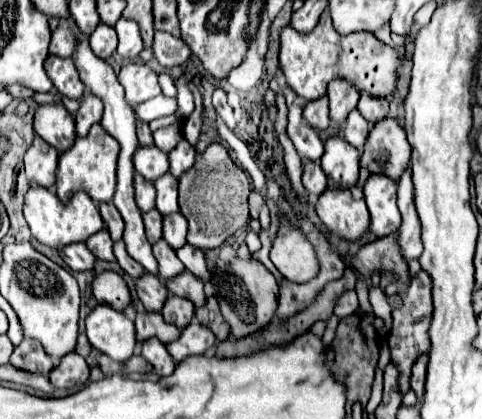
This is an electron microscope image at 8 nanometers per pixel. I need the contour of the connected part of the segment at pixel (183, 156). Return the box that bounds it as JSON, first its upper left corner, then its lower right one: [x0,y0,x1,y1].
[168,140,196,178]

